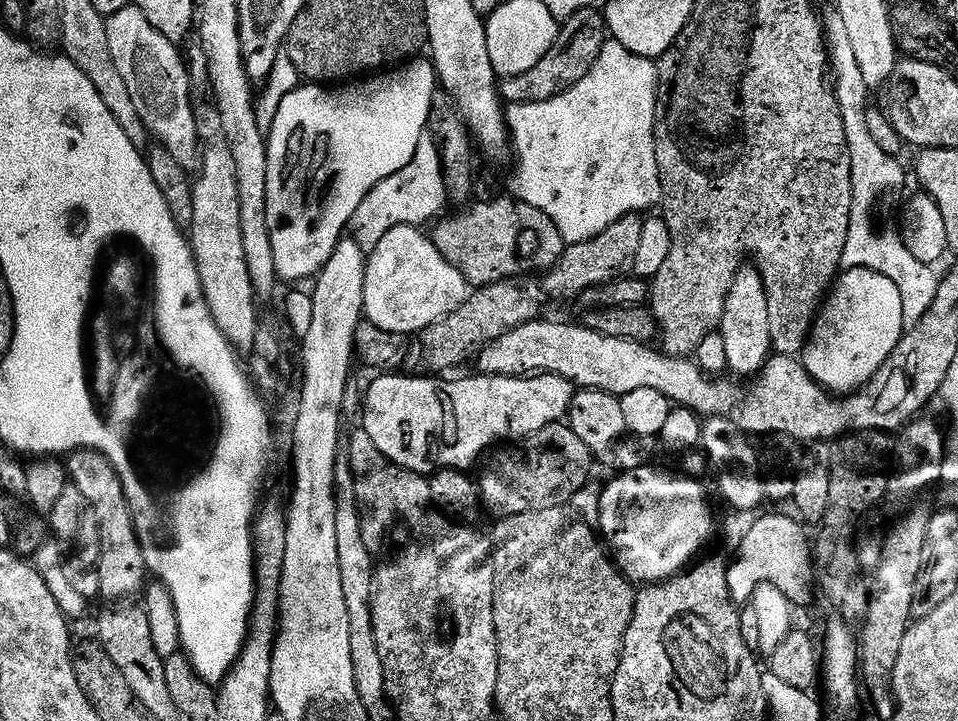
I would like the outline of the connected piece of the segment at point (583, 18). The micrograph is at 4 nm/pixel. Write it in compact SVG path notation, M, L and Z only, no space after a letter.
M587 8L578 14L574 14L569 20L560 24L560 33L556 35L554 46L546 50L542 62L534 66L526 74L517 76L505 76L499 81L498 91L500 99L505 105L533 104L534 102L546 102L555 96L561 96L566 90L570 90L598 62L602 54L602 46L606 39L606 21L595 8Z

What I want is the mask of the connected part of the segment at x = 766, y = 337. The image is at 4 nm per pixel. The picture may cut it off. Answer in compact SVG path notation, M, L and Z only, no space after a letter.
M741 267L740 273L734 278L730 294L726 294L726 306L722 310L718 331L722 336L723 345L726 346L727 371L733 377L755 377L757 372L763 370L769 356L773 355L767 292L755 267Z

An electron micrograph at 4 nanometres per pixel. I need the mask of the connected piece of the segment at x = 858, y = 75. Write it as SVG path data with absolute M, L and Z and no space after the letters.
M828 6L825 12L822 12L822 23L826 33L826 44L830 49L830 72L834 77L834 91L836 93L836 101L840 107L842 114L842 122L846 132L846 142L848 143L848 157L850 158L850 170L852 171L852 213L850 214L850 234L846 238L846 246L842 254L842 265L845 269L849 268L865 268L866 270L874 270L878 274L882 274L886 278L890 278L890 282L894 282L894 286L898 286L898 294L902 294L902 310L904 311L904 326L905 329L918 326L922 314L926 314L926 310L932 308L934 302L934 294L938 294L938 286L940 285L941 277L936 276L937 269L930 264L918 262L918 258L914 258L914 254L910 254L910 250L906 250L904 239L900 237L899 231L892 232L876 232L876 228L872 225L872 215L876 212L876 203L883 198L887 192L892 192L895 188L900 188L904 184L904 168L876 141L874 133L868 129L868 120L864 115L868 112L868 96L870 90L866 86L866 78L862 78L862 70L858 67L858 62L854 59L854 50L850 47L850 38L846 35L846 26L842 23L842 14L838 14L835 6Z

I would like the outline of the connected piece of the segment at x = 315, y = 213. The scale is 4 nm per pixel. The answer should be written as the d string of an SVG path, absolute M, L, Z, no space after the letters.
M413 58L403 66L331 90L308 82L282 98L273 128L266 137L268 228L270 242L274 246L274 266L281 281L311 281L321 272L330 254L334 254L340 245L358 206L362 206L362 198L366 198L366 194L370 194L378 182L398 174L398 170L402 170L416 157L418 146L426 136L428 115L434 103L432 95L435 92L438 92L438 81L436 67L432 65L431 59Z

